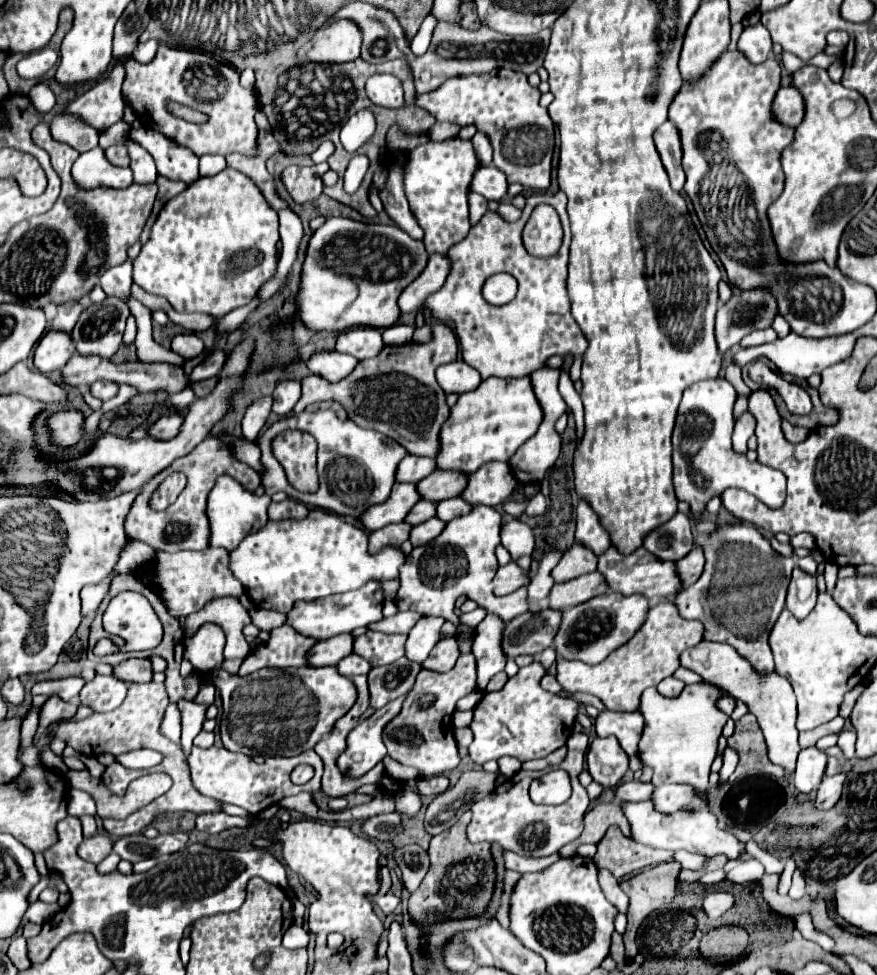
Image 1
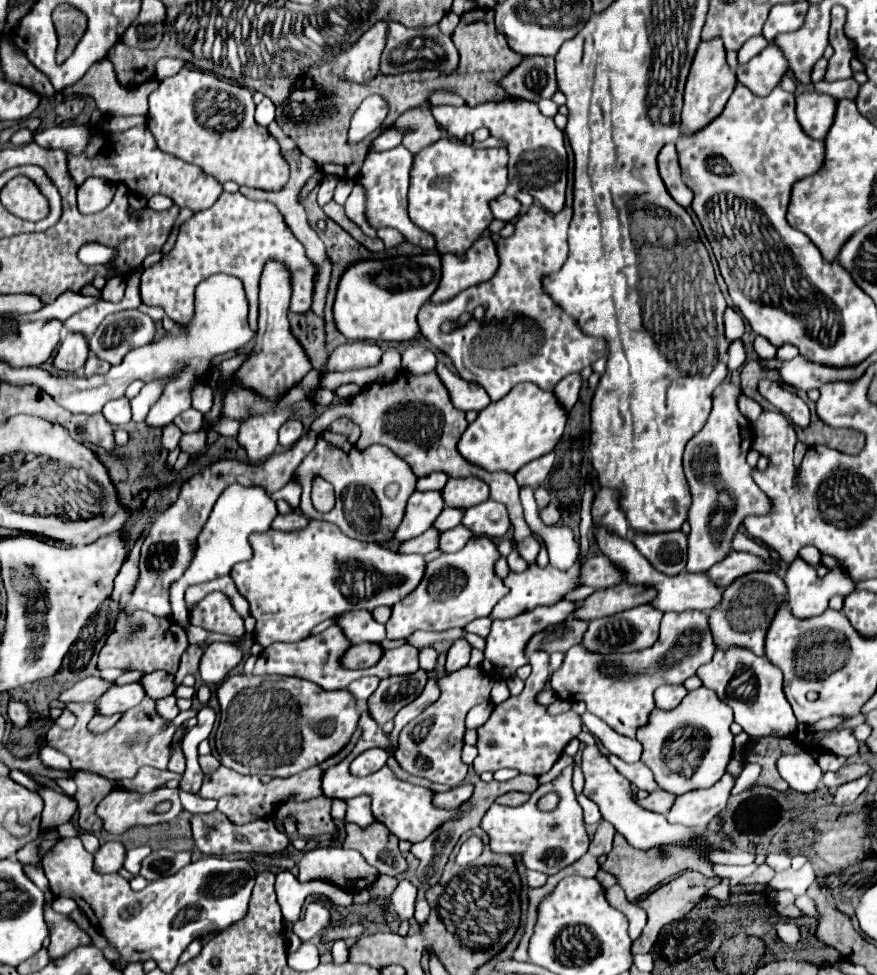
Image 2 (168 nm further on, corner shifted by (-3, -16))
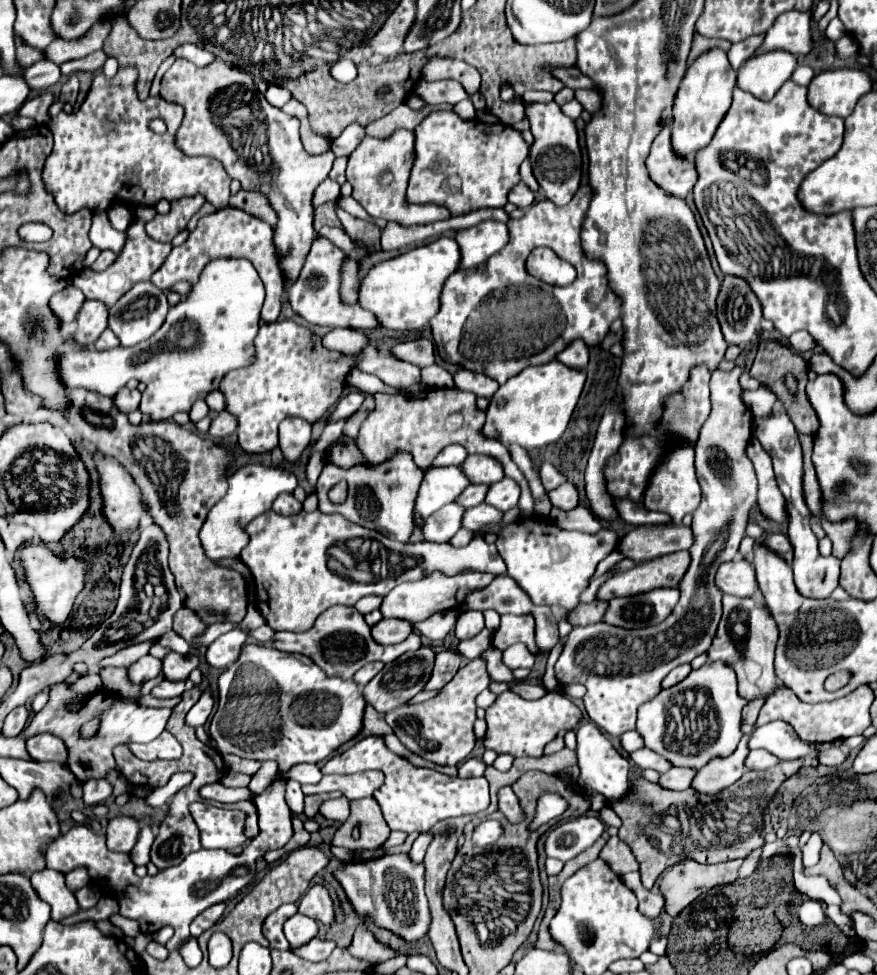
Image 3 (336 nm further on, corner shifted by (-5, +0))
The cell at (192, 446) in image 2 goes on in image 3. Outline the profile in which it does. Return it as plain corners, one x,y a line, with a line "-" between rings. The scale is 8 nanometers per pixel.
224,410
224,412
220,412
214,418
208,436
212,436
212,438
224,438
224,436
230,436
234,432
236,432
236,416
232,416
230,412

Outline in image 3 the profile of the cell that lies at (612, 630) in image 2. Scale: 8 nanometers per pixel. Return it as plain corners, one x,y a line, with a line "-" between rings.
656,588
640,596
614,598
604,620
622,628
644,628
664,622
680,600
678,588

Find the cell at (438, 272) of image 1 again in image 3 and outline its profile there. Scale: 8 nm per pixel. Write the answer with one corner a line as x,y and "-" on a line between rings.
480,222
468,230
460,230
456,234
456,242
460,244
462,262
460,268
472,268
484,264
492,254
500,252
508,244
508,226
502,222

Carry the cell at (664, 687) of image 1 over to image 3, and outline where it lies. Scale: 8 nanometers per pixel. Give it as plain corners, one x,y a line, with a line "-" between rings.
680,664
678,668
674,668
666,678
664,678
664,682
662,682
662,688
670,688
670,686
674,686
674,684
678,684
680,680
684,680
688,674
690,674
690,664

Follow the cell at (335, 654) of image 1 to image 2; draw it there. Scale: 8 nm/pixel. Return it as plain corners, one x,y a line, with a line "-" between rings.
356,644
344,652
340,664
344,668
370,668
380,660
380,656
382,656
380,644

